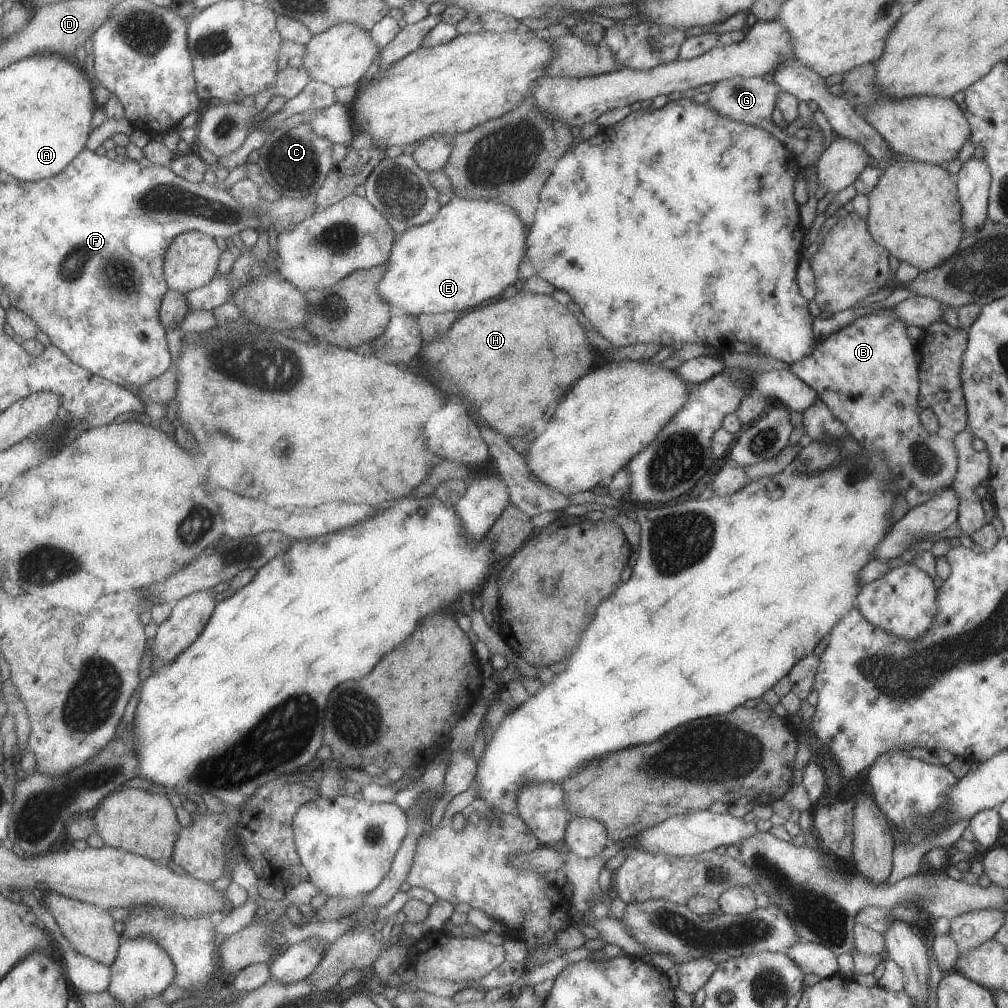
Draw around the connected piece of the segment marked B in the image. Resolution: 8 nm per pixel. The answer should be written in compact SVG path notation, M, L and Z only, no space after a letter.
M879 308L879 310L873 310L872 312L869 312L869 314L863 314L863 316L855 318L846 327L839 329L826 337L827 338L821 339L815 343L811 354L808 354L805 358L802 358L797 362L791 363L790 371L797 376L797 378L800 378L805 384L807 384L809 388L812 388L816 392L817 398L821 399L827 405L830 413L833 414L839 422L842 422L846 426L846 430L856 440L856 442L860 444L861 448L869 448L879 451L886 458L887 464L892 472L892 480L899 493L907 491L908 489L917 489L924 493L941 490L941 488L949 488L957 466L958 458L956 448L954 447L953 441L939 437L937 433L930 433L925 427L922 427L919 422L919 408L917 401L921 373L916 365L916 347L915 343L908 335L906 324L896 315L894 308Z

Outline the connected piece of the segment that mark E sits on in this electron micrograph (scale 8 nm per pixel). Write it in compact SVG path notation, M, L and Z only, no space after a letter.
M455 196L453 200L450 200L446 205L441 207L438 217L433 222L418 227L411 227L403 234L396 237L395 246L390 256L390 269L387 271L386 277L383 278L379 285L379 292L396 312L402 312L404 314L409 313L415 317L423 313L431 314L447 311L455 311L459 313L465 312L465 310L473 310L473 308L477 308L477 304L483 304L483 302L487 302L487 300L501 298L501 294L505 292L505 288L518 285L519 278L521 277L522 262L527 253L526 237L528 234L529 228L524 225L519 211L516 211L507 203L499 202L495 199L477 200Z

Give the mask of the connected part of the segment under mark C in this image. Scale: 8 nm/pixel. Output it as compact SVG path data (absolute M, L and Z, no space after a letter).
M309 121L298 124L290 131L273 131L259 149L258 164L262 166L268 184L282 196L302 199L317 196L329 173L336 168L333 159L333 141L319 136Z

